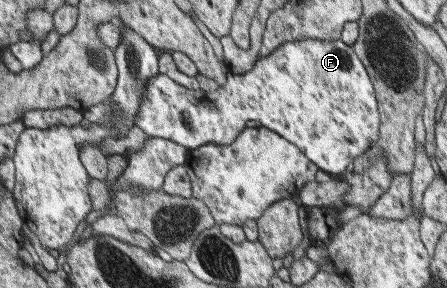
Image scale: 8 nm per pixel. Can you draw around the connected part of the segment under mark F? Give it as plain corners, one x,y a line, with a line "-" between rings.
304,39
289,41
276,52
261,57
252,71
234,74
228,70
228,83
219,85
214,91
204,92
180,85
168,74
160,73
147,83
140,94
140,109
136,113
135,125
141,127
150,138
160,137
175,141
191,152
206,145
230,145
247,129
248,121
259,121
262,126
272,128
303,150
317,169
332,176
346,172
354,157
362,155
381,136
378,119
378,102
367,71
354,55
348,44
339,39

